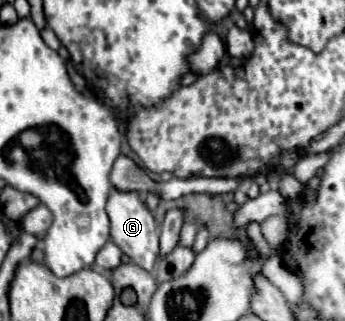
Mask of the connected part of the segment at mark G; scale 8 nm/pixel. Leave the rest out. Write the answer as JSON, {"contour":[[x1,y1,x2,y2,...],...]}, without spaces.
{"contour":[[112,189,110,197,108,197,108,205,106,205,112,229,110,229,110,237,112,241,130,257,132,263,140,265,144,271,152,273,154,263,158,259,158,225,154,221,154,215,150,213,150,209,144,203,144,197,140,193,122,193]]}

